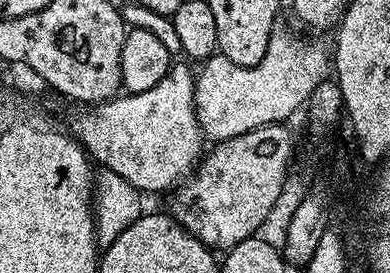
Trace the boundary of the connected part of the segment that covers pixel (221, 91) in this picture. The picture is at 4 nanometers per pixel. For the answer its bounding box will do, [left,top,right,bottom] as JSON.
[193,29,331,141]

